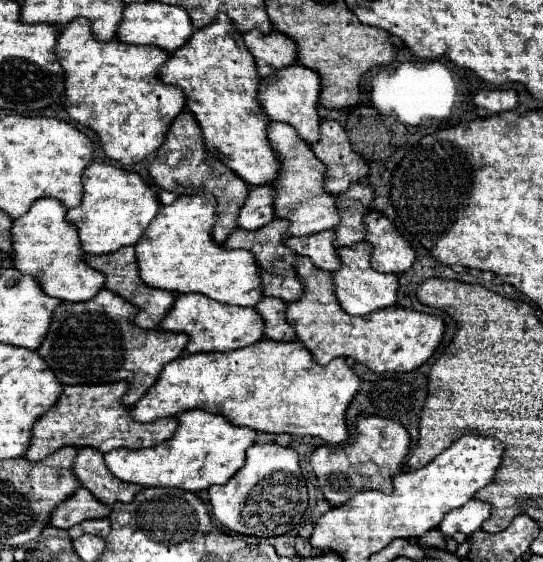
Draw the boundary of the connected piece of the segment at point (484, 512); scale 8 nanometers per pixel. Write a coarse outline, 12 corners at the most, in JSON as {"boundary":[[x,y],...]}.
{"boundary":[[472,498],[440,524],[446,538],[470,536],[490,518],[492,506]]}

